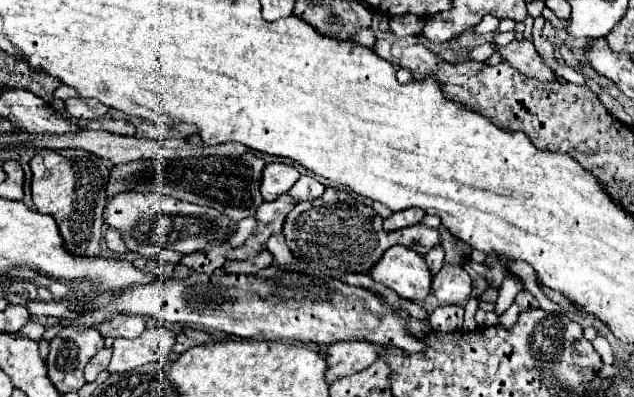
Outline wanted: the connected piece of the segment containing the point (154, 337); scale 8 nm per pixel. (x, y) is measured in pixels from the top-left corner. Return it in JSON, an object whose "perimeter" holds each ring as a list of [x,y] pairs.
{"perimeter":[[[163,326],[147,328],[135,340],[115,338],[113,358],[107,370],[109,372],[129,372],[147,362],[165,362],[171,358],[173,344],[175,344],[175,332]]]}

